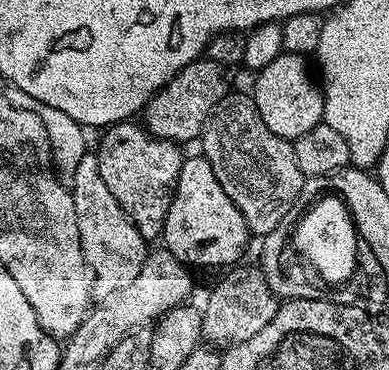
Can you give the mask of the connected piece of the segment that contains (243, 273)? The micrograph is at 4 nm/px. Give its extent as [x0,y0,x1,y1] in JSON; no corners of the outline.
[201,266,279,349]

